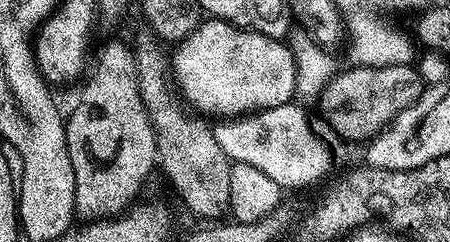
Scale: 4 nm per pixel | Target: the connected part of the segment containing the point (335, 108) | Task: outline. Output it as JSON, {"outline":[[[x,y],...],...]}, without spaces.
{"outline":[[[414,64],[410,65],[386,65],[380,69],[374,69],[368,65],[350,67],[344,73],[339,73],[330,78],[327,88],[319,94],[317,104],[323,113],[327,113],[327,121],[335,133],[340,133],[347,141],[366,142],[390,125],[391,120],[401,111],[405,111],[416,99],[423,94],[425,82],[419,75],[419,70]]]}

